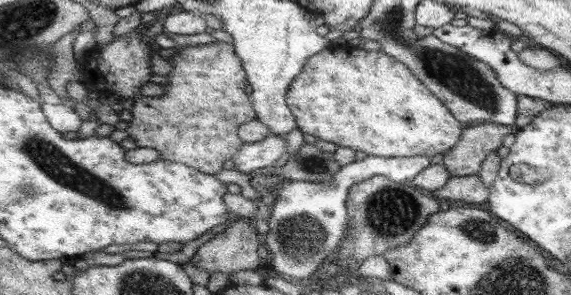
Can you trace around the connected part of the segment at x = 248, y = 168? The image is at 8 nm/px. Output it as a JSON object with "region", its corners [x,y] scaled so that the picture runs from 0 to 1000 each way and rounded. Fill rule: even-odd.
{"region":[[[473,458],[452,485],[427,485],[417,529],[408,539],[413,576],[424,586],[441,586],[457,566],[480,566],[504,515],[504,485],[497,461]]]}

